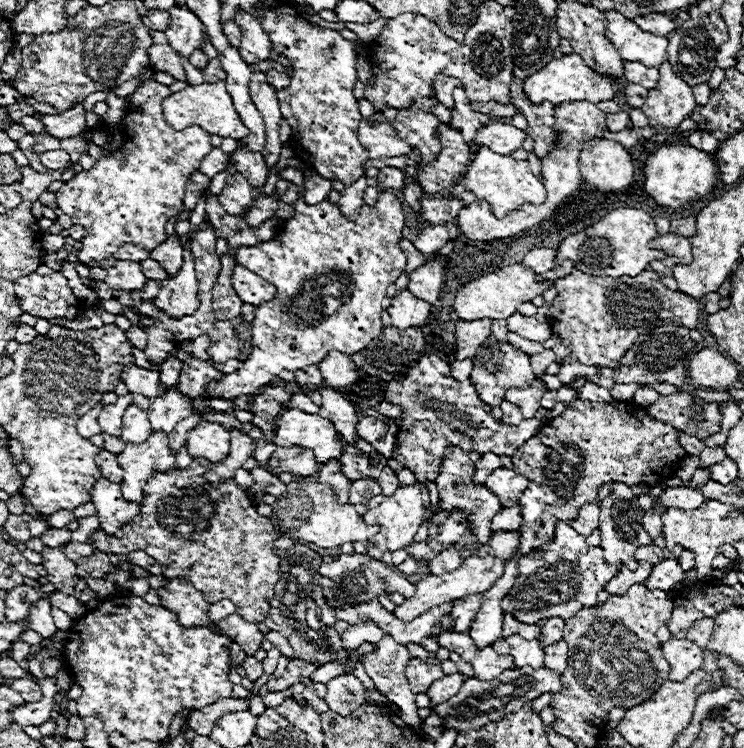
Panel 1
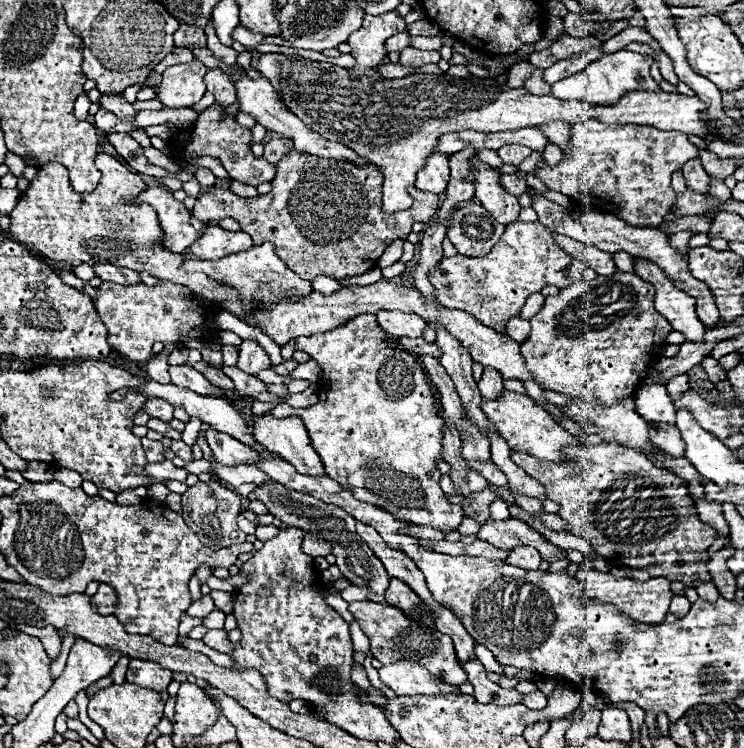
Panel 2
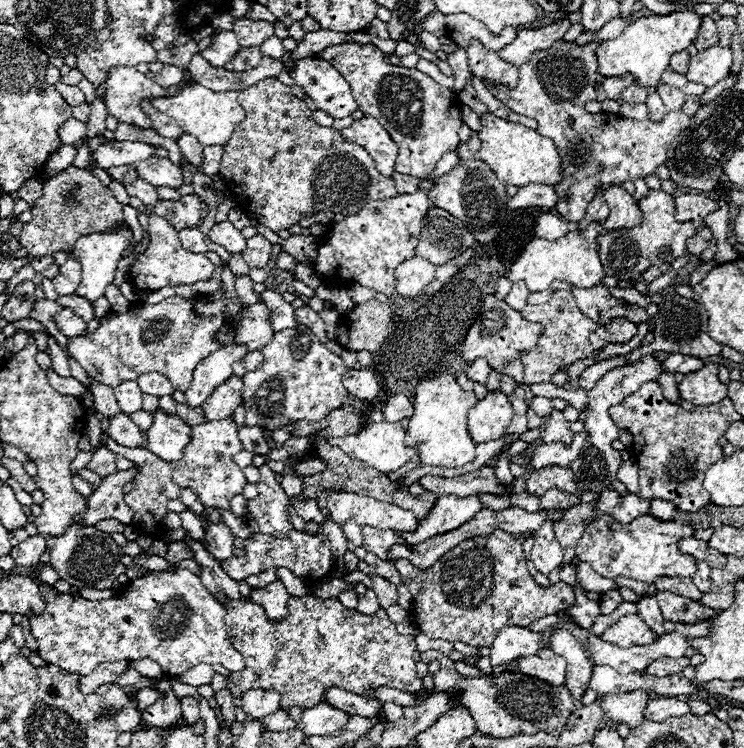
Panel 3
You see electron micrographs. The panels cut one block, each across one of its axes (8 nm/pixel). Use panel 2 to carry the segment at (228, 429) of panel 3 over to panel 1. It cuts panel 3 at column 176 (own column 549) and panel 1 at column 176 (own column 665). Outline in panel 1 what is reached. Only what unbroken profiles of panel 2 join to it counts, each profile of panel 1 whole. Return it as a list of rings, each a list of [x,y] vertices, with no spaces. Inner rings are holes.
[[[194,458],[184,470],[154,472],[142,488],[140,514],[114,536],[98,528],[90,536],[90,544],[106,554],[144,550],[156,564],[166,568],[168,580],[186,578],[210,604],[232,600],[242,618],[258,624],[268,616],[274,584],[280,578],[280,556],[274,546],[280,532],[270,518],[256,512],[254,502],[238,488],[234,478],[212,486],[204,478],[208,468],[212,468],[212,462]]]

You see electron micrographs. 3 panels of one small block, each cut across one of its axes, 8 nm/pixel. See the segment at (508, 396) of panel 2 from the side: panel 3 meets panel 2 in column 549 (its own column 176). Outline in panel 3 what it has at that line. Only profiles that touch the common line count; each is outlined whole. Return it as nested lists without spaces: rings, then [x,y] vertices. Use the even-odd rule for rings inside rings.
[[[164,410],[154,412],[154,424],[146,432],[150,452],[168,462],[182,460],[190,438],[192,428],[178,414],[166,414]]]

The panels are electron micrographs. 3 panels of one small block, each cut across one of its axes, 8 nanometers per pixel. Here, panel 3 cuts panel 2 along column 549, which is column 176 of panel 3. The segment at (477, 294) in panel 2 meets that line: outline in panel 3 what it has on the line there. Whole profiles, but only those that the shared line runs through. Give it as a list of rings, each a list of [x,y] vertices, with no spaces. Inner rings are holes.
[[[150,214],[148,218],[148,248],[138,254],[138,258],[134,260],[134,264],[130,266],[130,274],[128,280],[132,282],[134,288],[138,290],[160,290],[166,286],[178,286],[178,284],[196,284],[200,280],[210,280],[216,266],[204,256],[204,254],[194,254],[182,248],[180,238],[178,238],[178,230],[174,230],[164,218]]]

